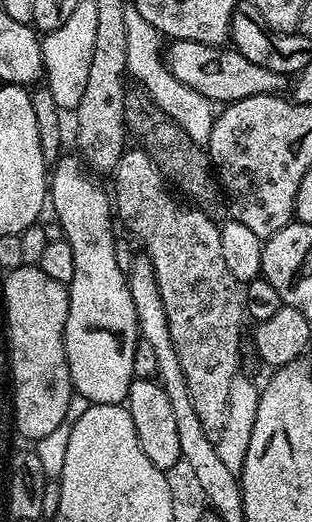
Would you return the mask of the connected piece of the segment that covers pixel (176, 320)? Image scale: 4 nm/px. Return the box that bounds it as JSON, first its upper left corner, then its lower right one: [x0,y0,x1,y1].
[113,145,245,437]

